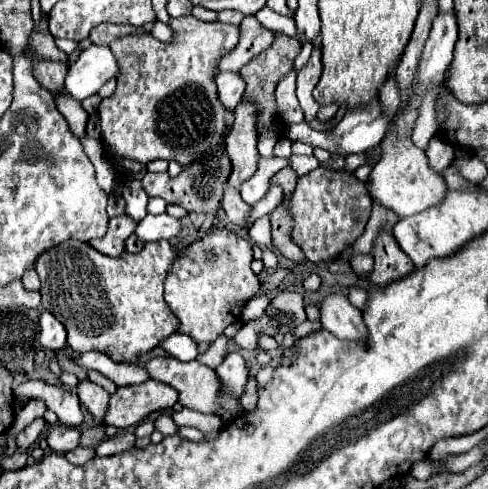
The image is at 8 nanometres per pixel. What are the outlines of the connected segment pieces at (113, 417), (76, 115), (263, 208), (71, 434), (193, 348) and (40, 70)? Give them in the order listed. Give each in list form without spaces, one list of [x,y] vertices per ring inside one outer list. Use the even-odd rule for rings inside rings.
[[[146,380],[136,386],[122,386],[112,394],[104,422],[116,428],[128,428],[152,412],[172,408],[176,400],[178,392],[162,382]]]
[[[60,94],[60,96],[56,96],[56,104],[58,104],[60,114],[62,114],[62,116],[66,118],[66,122],[68,122],[70,132],[72,132],[76,138],[84,138],[84,136],[86,136],[88,114],[86,114],[86,110],[80,106],[80,102],[74,100],[74,98],[68,96],[68,94]]]
[[[272,186],[270,192],[264,196],[264,200],[260,200],[256,206],[252,206],[252,210],[250,210],[250,218],[248,218],[246,226],[252,228],[254,220],[258,220],[260,216],[270,214],[270,212],[276,208],[276,204],[278,204],[280,200],[282,200],[282,188],[280,188],[280,186]]]
[[[56,424],[50,434],[46,436],[46,442],[48,446],[58,452],[58,454],[66,454],[70,450],[74,450],[80,442],[80,432],[78,428],[72,428],[72,426],[64,426],[64,424]]]
[[[182,332],[168,336],[160,346],[178,360],[196,360],[198,356],[198,344],[188,334]]]
[[[40,60],[36,62],[36,80],[42,88],[46,88],[50,94],[64,92],[64,78],[68,74],[68,66],[52,60]]]

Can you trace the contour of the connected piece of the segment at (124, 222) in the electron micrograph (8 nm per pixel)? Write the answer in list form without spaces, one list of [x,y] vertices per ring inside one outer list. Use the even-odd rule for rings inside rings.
[[[126,214],[116,216],[110,220],[106,236],[100,240],[90,240],[88,244],[106,256],[122,256],[126,252],[124,244],[128,240],[128,236],[136,230],[136,226],[138,226],[138,222],[132,220],[130,216],[126,216]]]

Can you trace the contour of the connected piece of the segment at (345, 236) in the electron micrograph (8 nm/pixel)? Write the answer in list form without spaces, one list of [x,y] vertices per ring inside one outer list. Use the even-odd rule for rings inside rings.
[[[318,166],[298,180],[290,198],[290,214],[296,222],[292,238],[310,262],[336,260],[346,246],[362,236],[370,210],[372,198],[364,182],[360,182],[354,174],[348,174],[346,178],[346,172],[334,172],[326,166]]]

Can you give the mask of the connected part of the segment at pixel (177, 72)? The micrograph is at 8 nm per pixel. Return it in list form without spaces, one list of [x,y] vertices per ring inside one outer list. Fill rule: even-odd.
[[[194,16],[172,18],[170,28],[174,30],[174,42],[164,44],[152,36],[126,36],[124,40],[116,40],[110,44],[118,64],[120,76],[118,86],[112,98],[100,102],[98,116],[102,120],[102,140],[110,148],[110,152],[120,154],[124,158],[138,160],[148,164],[150,160],[176,160],[182,166],[190,166],[200,162],[202,152],[218,152],[224,146],[224,134],[228,132],[228,108],[218,100],[216,90],[216,74],[218,62],[238,44],[238,26],[224,22],[200,22]]]

